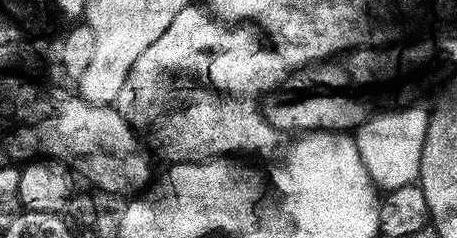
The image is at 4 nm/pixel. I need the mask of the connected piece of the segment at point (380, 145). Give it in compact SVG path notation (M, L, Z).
M422 106L381 113L357 129L356 143L360 150L360 158L371 180L379 189L389 190L408 186L419 179L422 171L422 151L430 125L430 112L418 107Z

